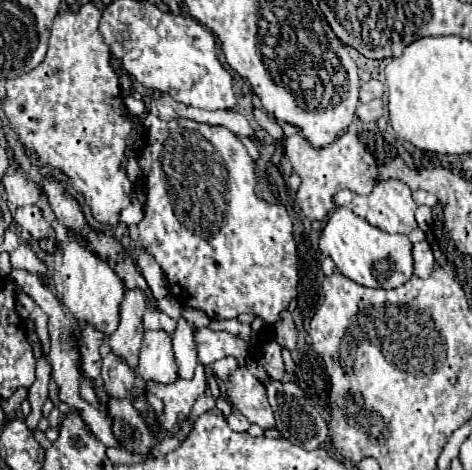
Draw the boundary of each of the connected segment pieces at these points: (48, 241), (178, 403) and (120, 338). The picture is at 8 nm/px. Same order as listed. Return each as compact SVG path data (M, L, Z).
M23 206L23 208L17 208L15 214L13 214L13 220L25 228L35 240L39 240L39 246L43 250L53 250L55 246L55 232L51 228L51 224L43 218L41 210L37 206Z
M197 364L191 380L179 378L177 382L167 384L167 386L165 384L153 384L153 382L147 384L147 390L153 392L153 394L157 394L165 402L165 412L161 416L153 416L151 414L151 408L147 406L147 402L143 400L143 396L139 396L135 400L135 408L145 416L147 422L157 420L157 424L159 424L157 432L159 434L165 434L165 432L175 434L181 428L185 416L191 412L195 400L201 394L204 394L206 389L205 366L203 364Z
M125 288L125 296L119 310L119 326L117 330L107 338L107 344L113 354L125 358L131 368L137 368L137 356L143 340L143 312L147 308L145 296L141 290L129 290Z

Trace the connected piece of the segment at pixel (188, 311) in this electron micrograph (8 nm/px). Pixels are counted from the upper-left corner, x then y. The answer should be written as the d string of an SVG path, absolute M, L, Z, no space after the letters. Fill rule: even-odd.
M183 308L181 316L183 316L183 318L187 318L195 328L201 328L201 326L207 326L207 324L209 324L207 314L205 314L205 312L201 312L201 310L195 310L195 308Z

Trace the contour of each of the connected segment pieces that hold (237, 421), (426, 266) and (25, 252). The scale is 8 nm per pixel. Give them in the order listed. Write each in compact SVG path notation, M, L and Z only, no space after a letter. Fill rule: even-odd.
M233 412L233 414L227 418L227 422L229 422L229 426L231 426L235 432L247 432L247 430L249 430L249 422L247 422L245 416L239 414L239 412Z
M427 242L413 244L413 260L415 260L415 276L429 278L433 270L433 252Z
M21 242L19 248L11 252L11 266L13 268L21 268L21 270L29 270L29 272L37 274L39 278L47 276L47 266L37 256L37 252L31 246L31 242Z

